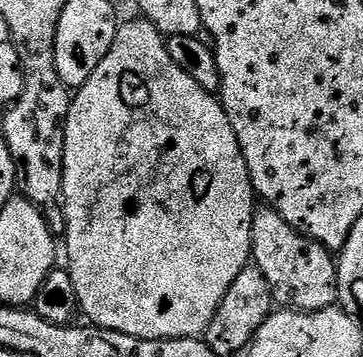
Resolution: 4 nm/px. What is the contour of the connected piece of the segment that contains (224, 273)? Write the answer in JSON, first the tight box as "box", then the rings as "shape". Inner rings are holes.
{"box":[61,18,257,340],"shape":[[[136,18],[120,23],[119,33],[109,46],[109,54],[101,58],[101,66],[93,70],[91,80],[74,93],[65,125],[63,151],[63,195],[61,205],[67,223],[67,261],[65,267],[73,278],[82,315],[88,316],[96,328],[108,328],[129,334],[138,340],[190,340],[199,338],[213,322],[225,290],[233,286],[233,278],[248,267],[251,260],[251,217],[257,208],[255,188],[251,185],[243,151],[239,149],[237,134],[229,126],[229,118],[222,104],[207,92],[181,66],[171,62],[163,33],[148,20]]]}

